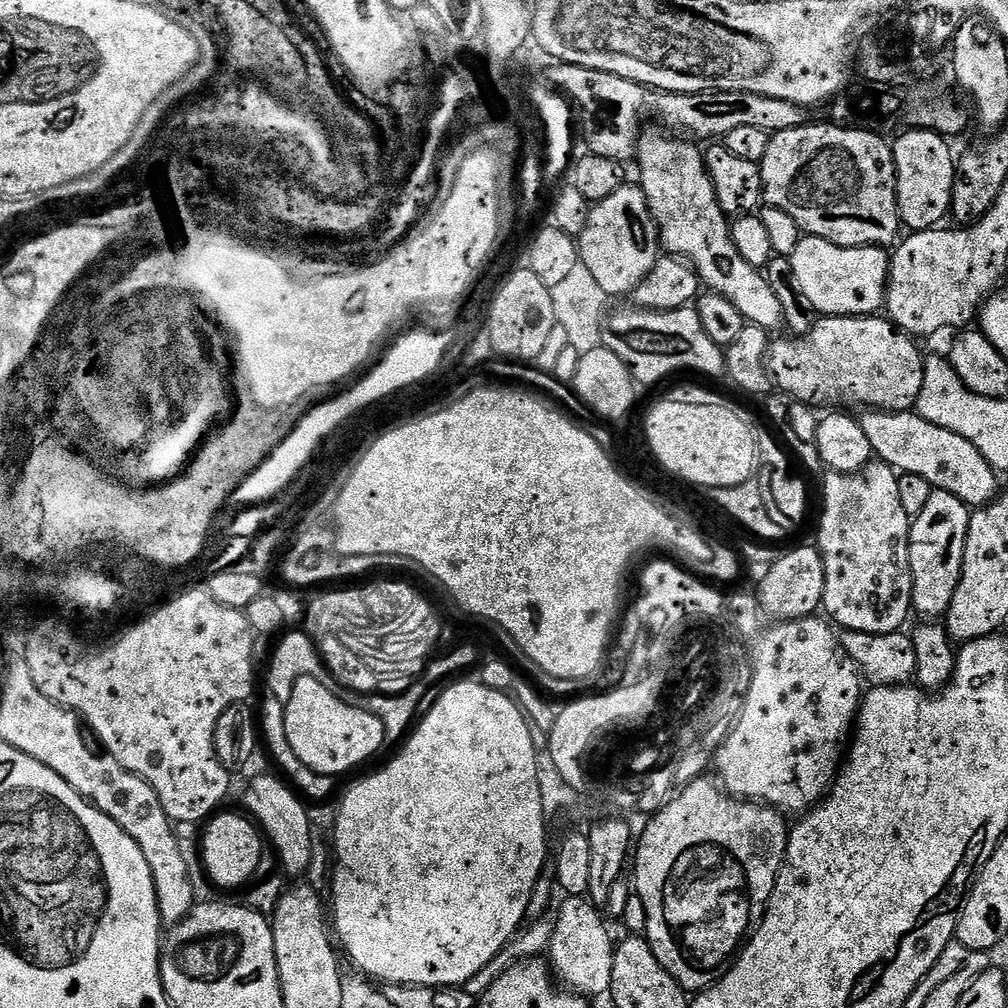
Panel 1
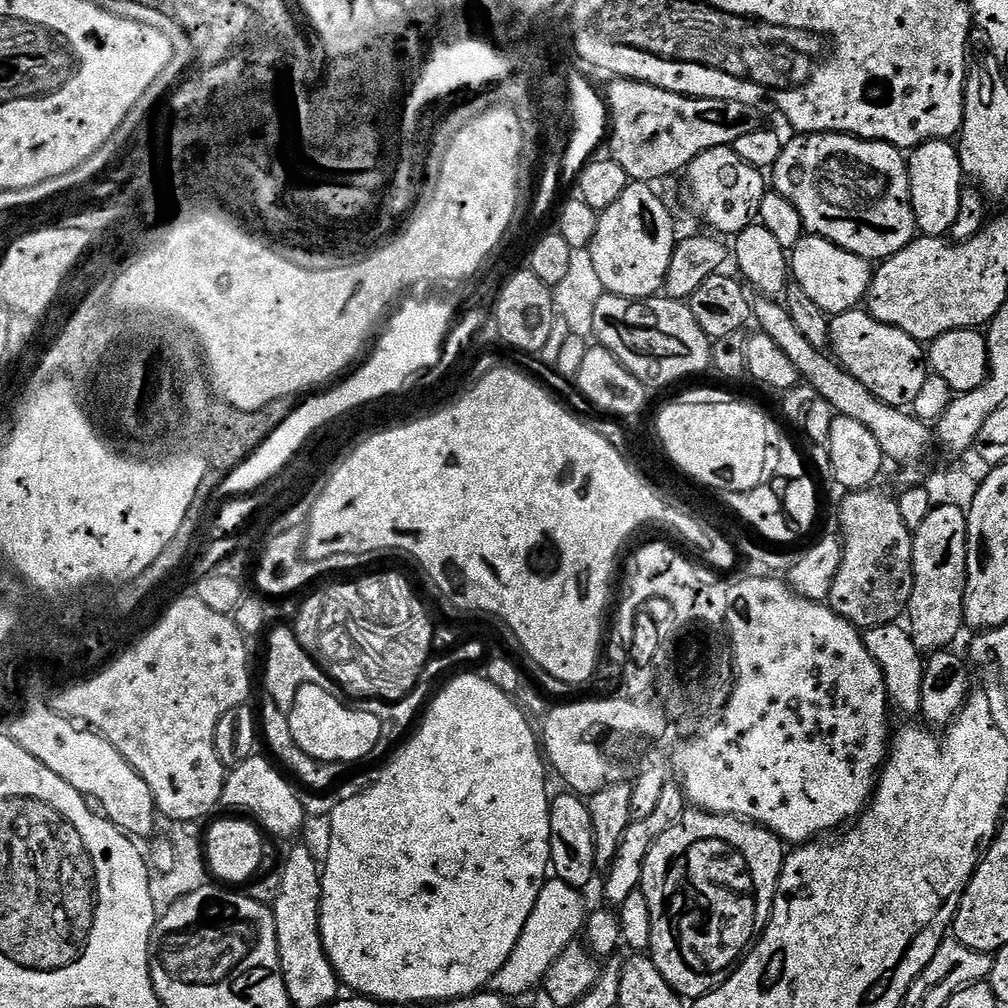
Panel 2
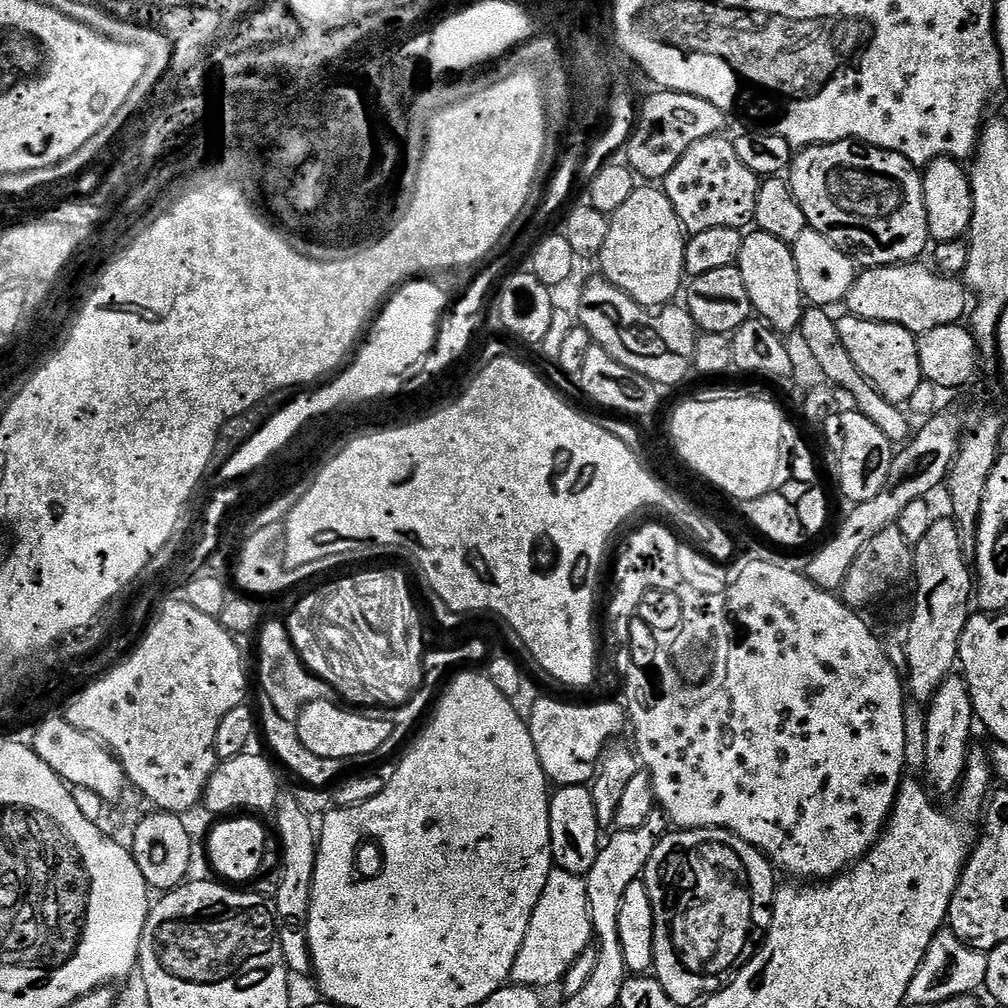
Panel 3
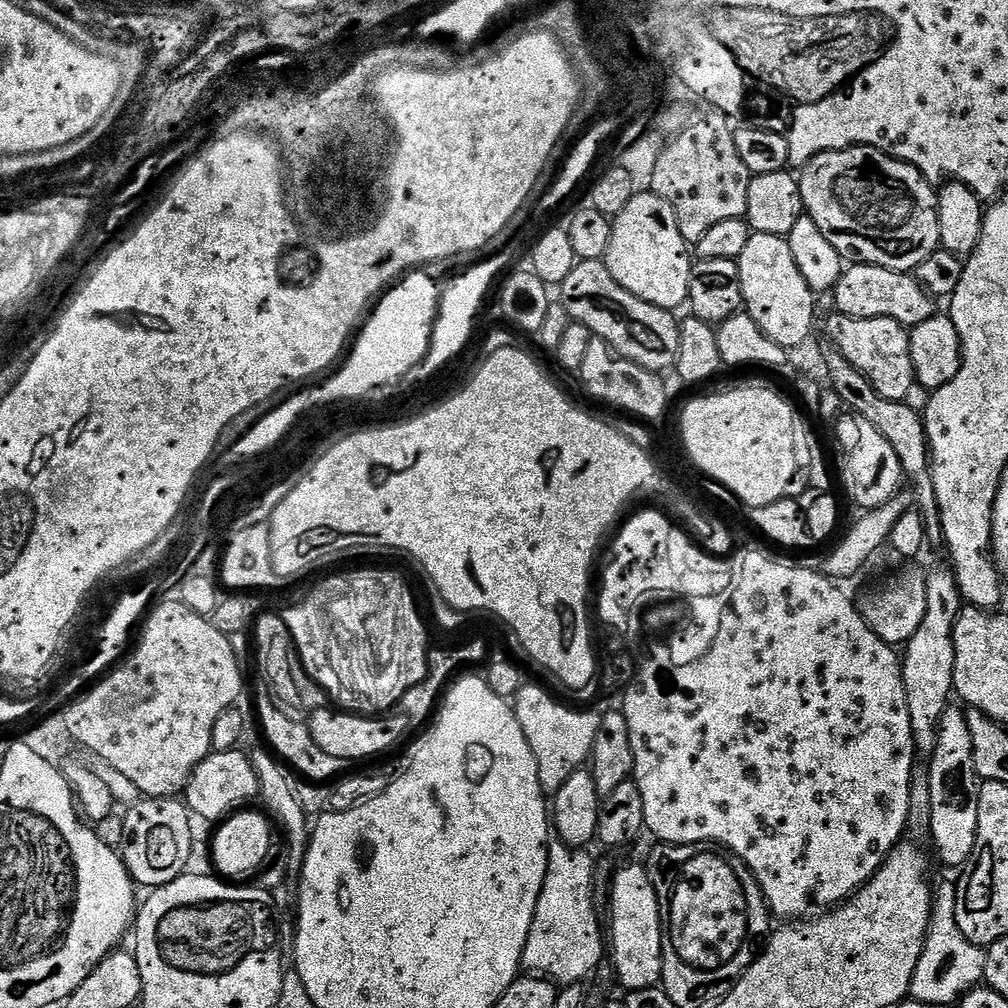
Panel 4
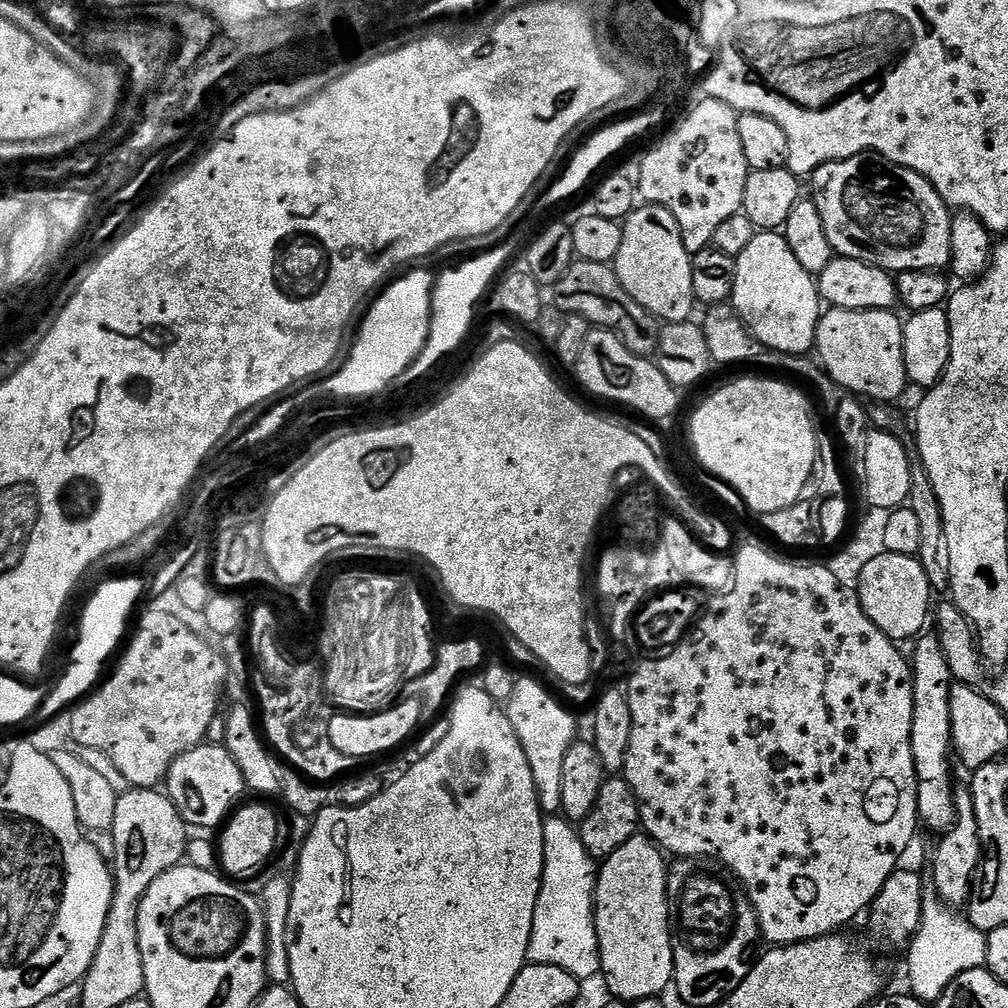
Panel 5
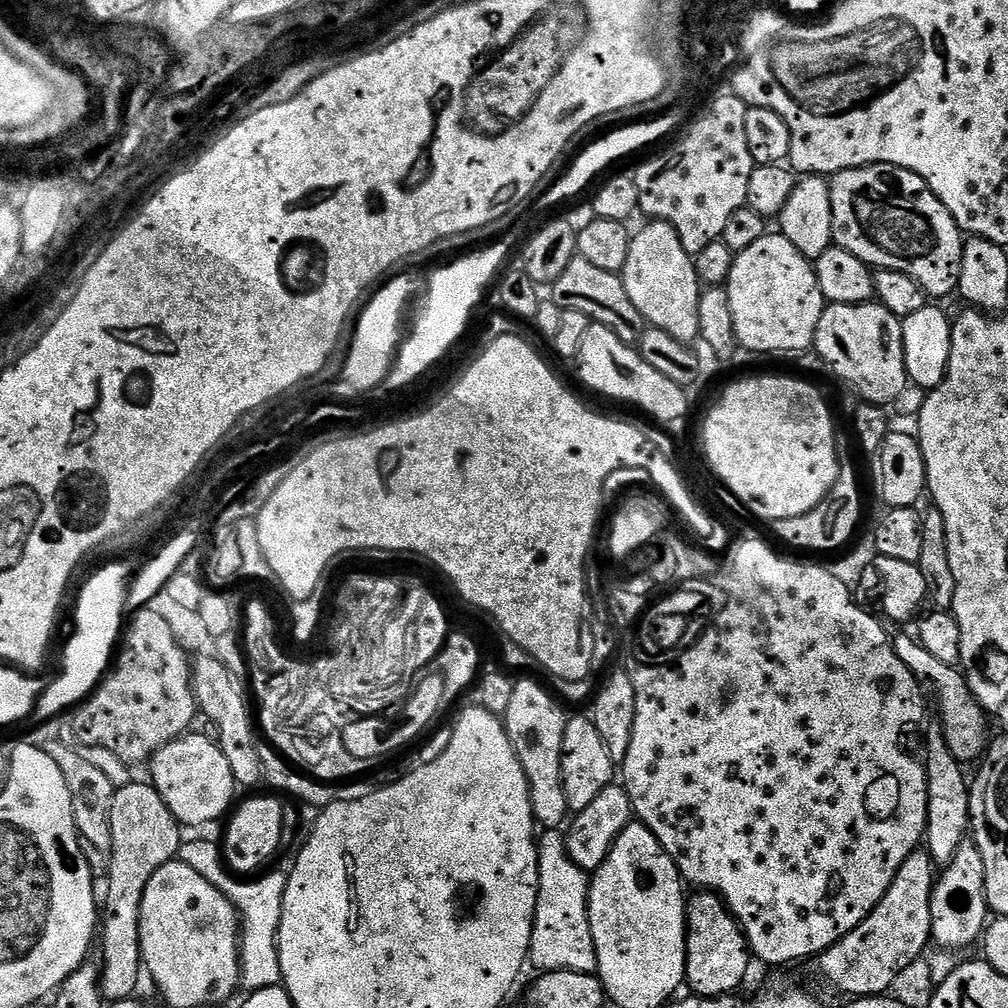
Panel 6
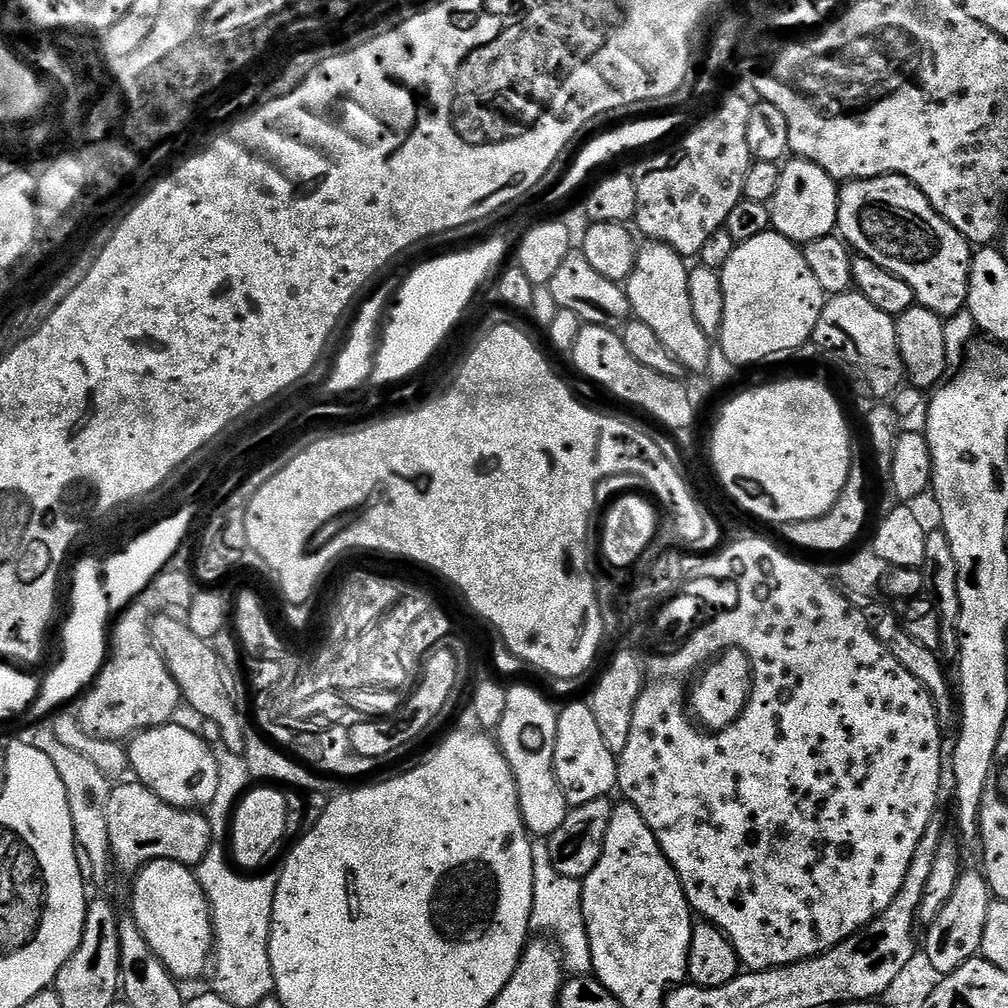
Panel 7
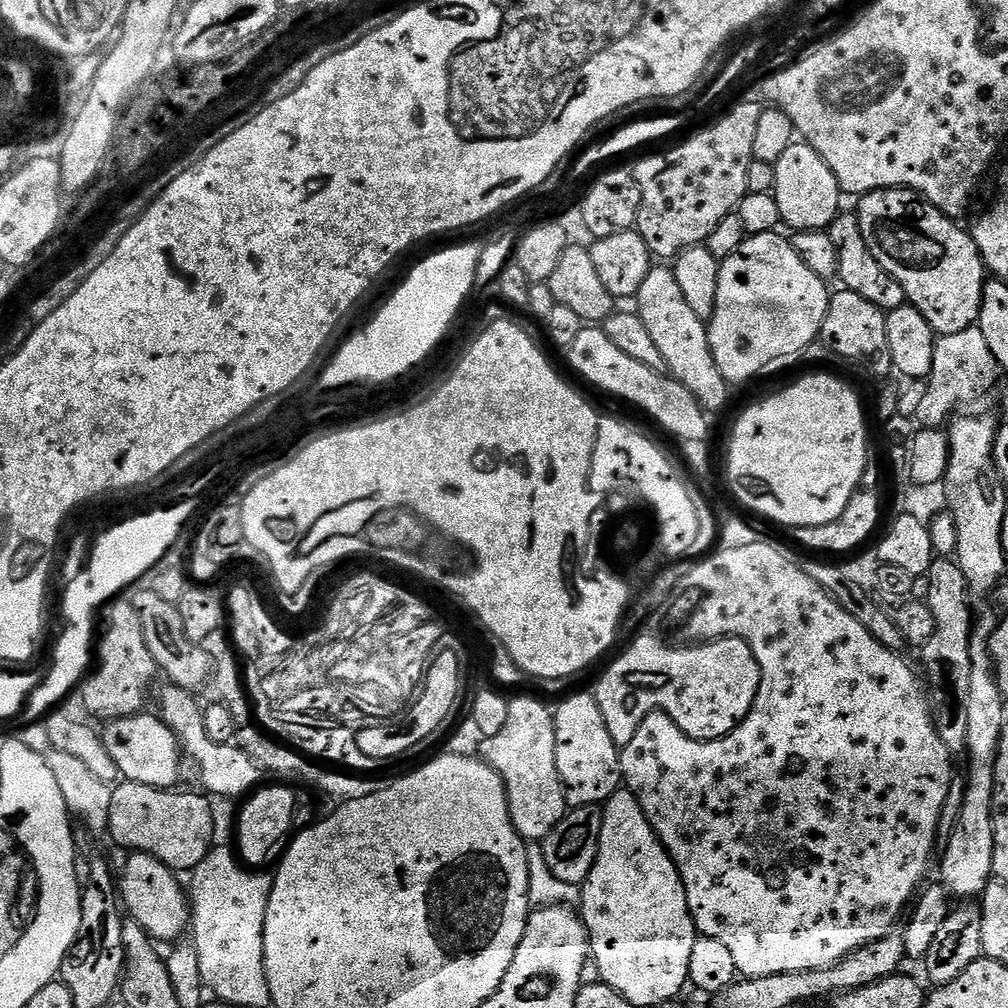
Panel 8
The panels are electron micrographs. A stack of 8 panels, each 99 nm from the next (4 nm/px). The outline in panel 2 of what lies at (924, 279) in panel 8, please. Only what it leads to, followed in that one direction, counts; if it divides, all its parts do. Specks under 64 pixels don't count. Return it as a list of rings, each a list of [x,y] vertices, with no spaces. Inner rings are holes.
[[[838,132],[796,134],[785,143],[778,162],[770,169],[770,184],[782,198],[794,202],[802,214],[805,233],[834,242],[850,254],[869,262],[889,260],[918,235],[914,206],[910,198],[908,162],[901,149],[885,140],[861,140]]]

